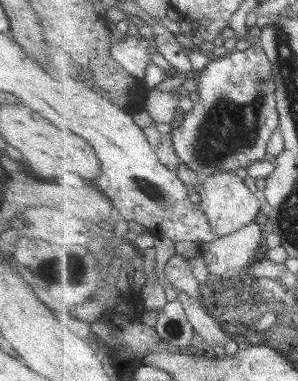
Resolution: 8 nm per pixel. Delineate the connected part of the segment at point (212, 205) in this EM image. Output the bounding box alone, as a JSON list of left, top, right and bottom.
[198,171,260,237]

